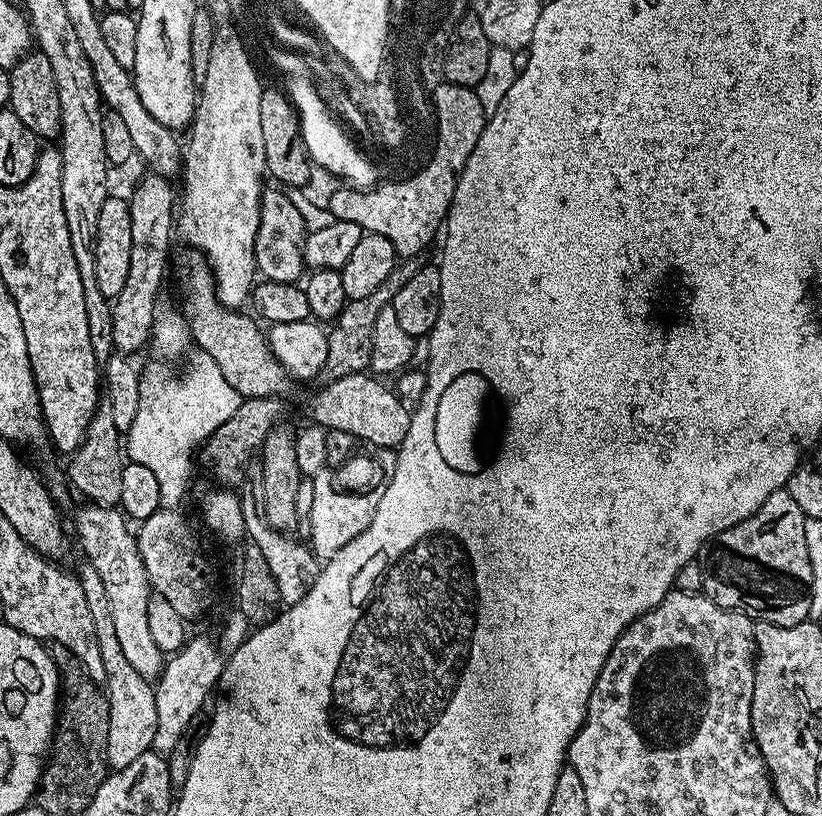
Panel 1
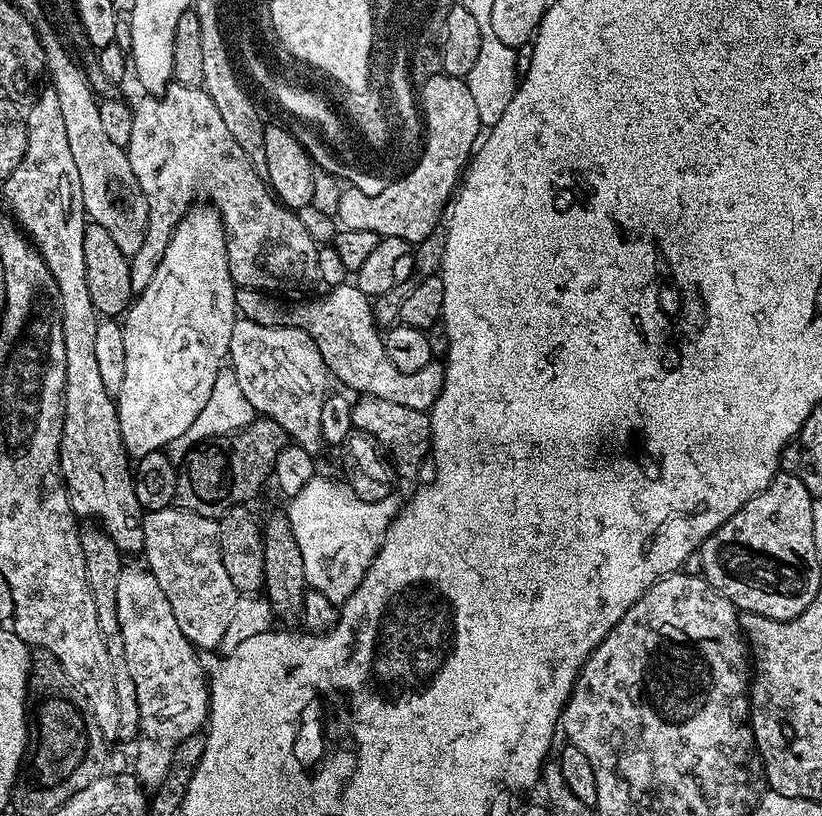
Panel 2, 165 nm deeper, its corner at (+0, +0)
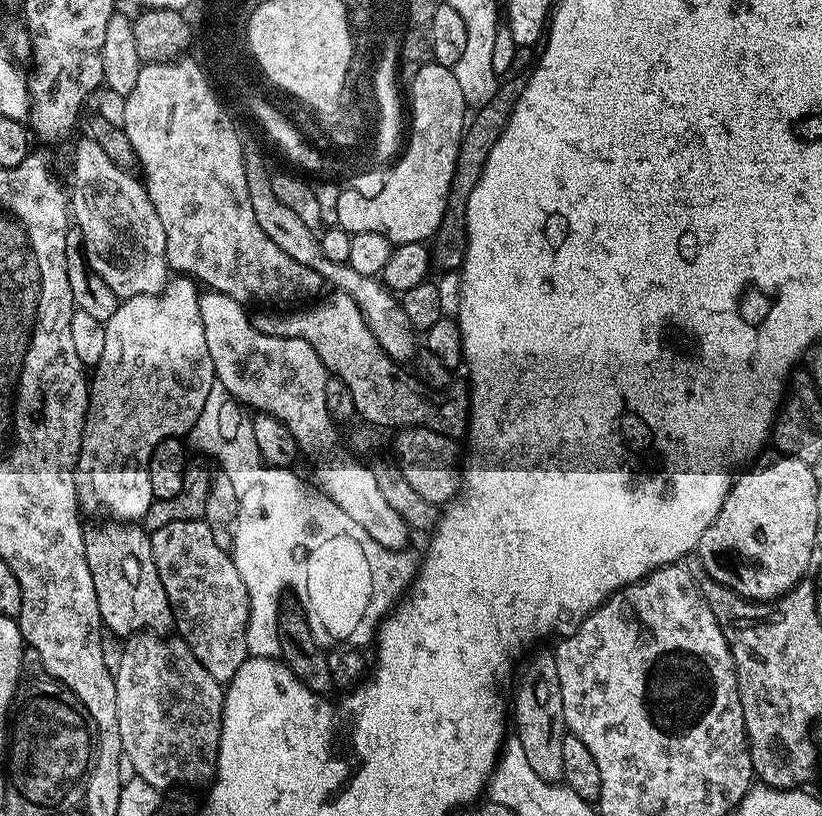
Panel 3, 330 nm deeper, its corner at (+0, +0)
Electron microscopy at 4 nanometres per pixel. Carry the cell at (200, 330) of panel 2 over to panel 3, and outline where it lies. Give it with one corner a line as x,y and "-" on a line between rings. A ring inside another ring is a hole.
172,278
164,285
164,291
155,296
135,296
134,299
117,303
114,314
104,324
106,342
102,350
102,358
94,365
90,376
88,393
88,416
84,420
84,437
80,443
80,457
76,463
76,490
81,501
89,500
92,504
101,504
120,522
136,522
150,510
153,502
150,486
150,454
154,454
154,446
171,436
180,438
191,433
198,414
202,414
202,406
206,406
206,398
210,395
210,386
217,383
214,362
210,362
210,350
206,348
206,330
202,326
202,310
200,309
200,292
198,284
192,278

